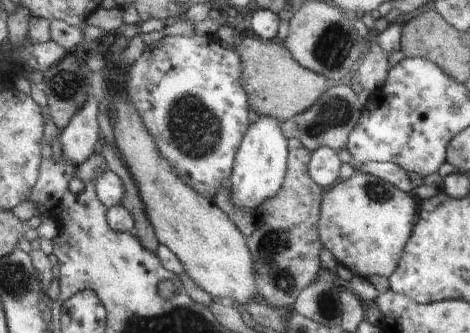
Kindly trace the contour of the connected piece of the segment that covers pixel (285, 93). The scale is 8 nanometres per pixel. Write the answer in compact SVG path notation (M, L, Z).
M246 37L234 48L238 50L242 60L243 77L241 83L243 89L250 99L251 109L255 109L259 117L267 116L276 117L280 120L293 120L297 115L315 104L322 97L323 92L330 87L326 77L300 66L292 53L279 40L269 41L263 38Z

